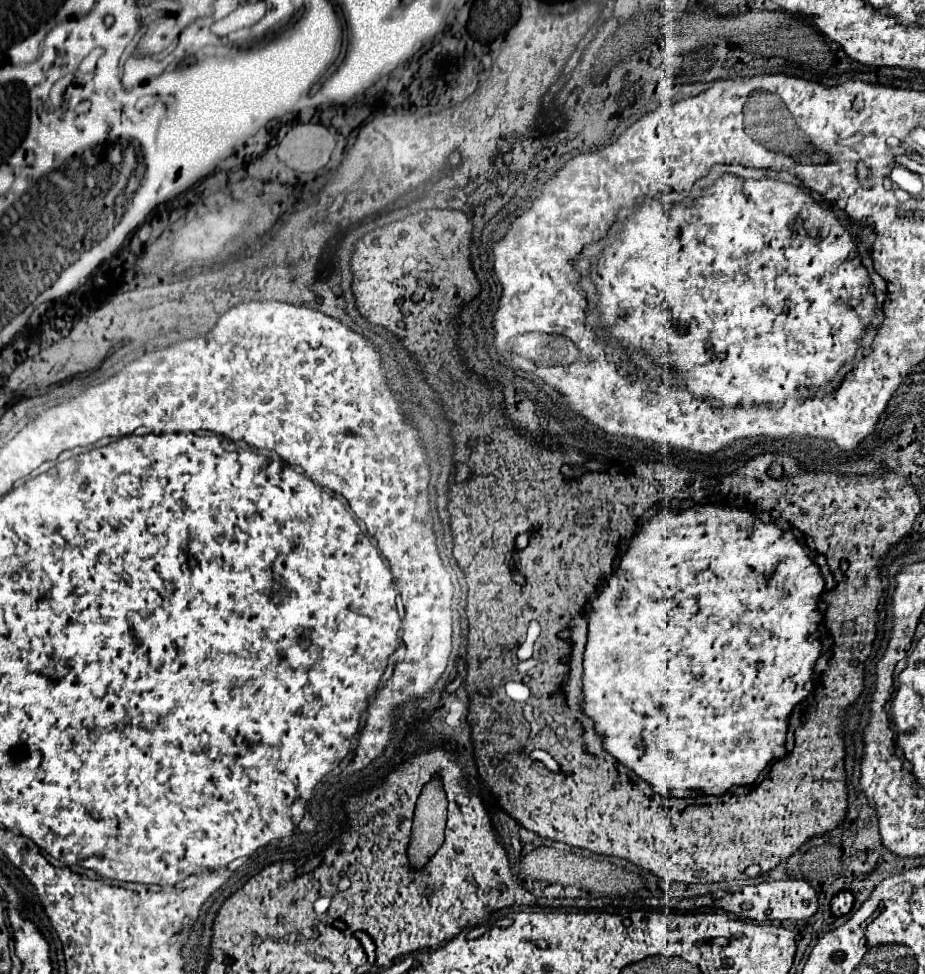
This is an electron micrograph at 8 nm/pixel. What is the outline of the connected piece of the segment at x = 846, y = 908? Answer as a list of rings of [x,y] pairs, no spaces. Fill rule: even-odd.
[[[842,890],[842,892],[838,892],[838,894],[832,898],[832,902],[830,902],[830,910],[832,910],[834,916],[844,916],[844,914],[850,912],[852,902],[854,902],[852,892]]]

